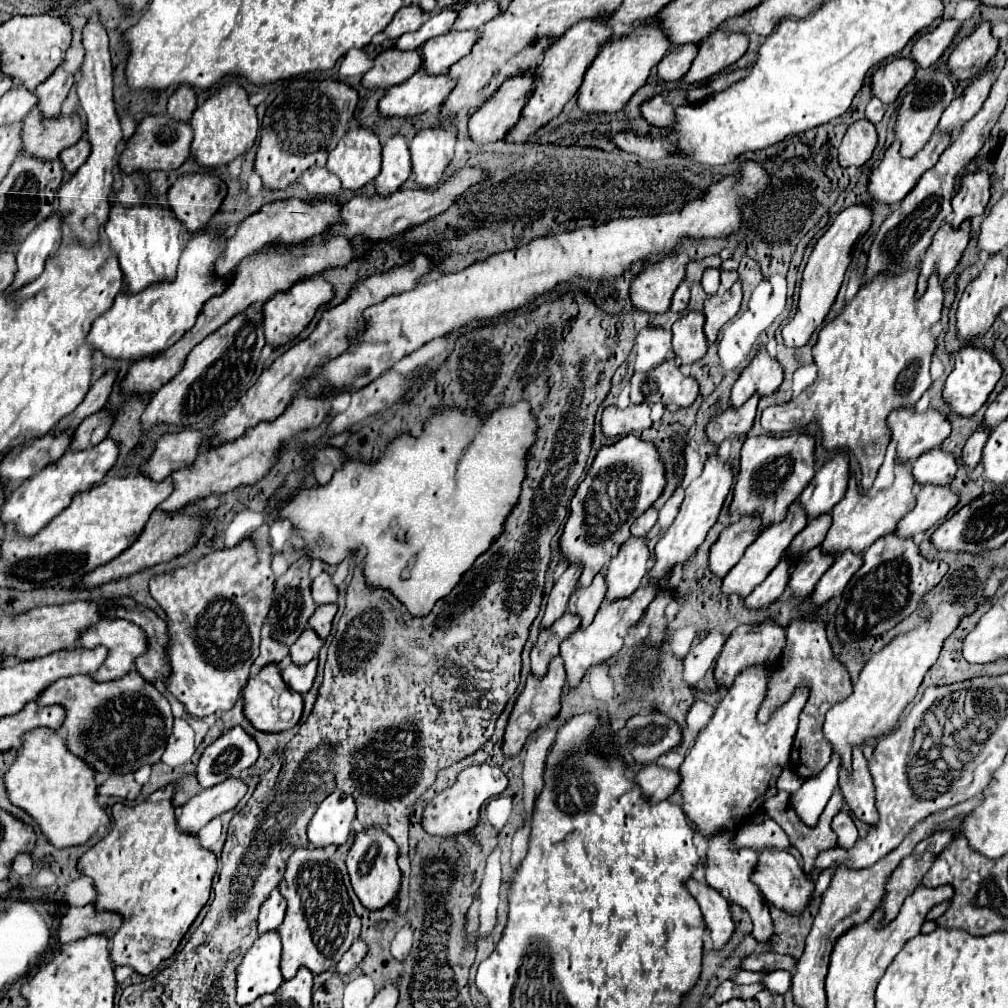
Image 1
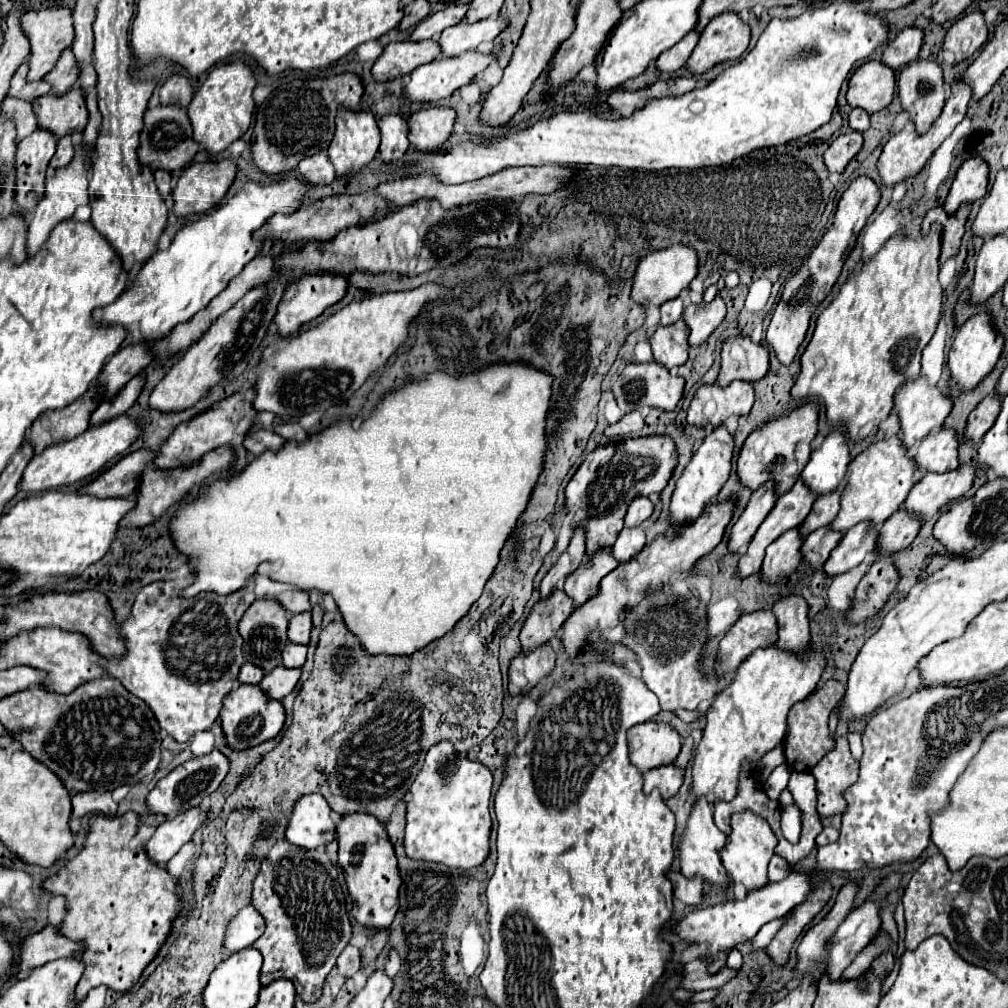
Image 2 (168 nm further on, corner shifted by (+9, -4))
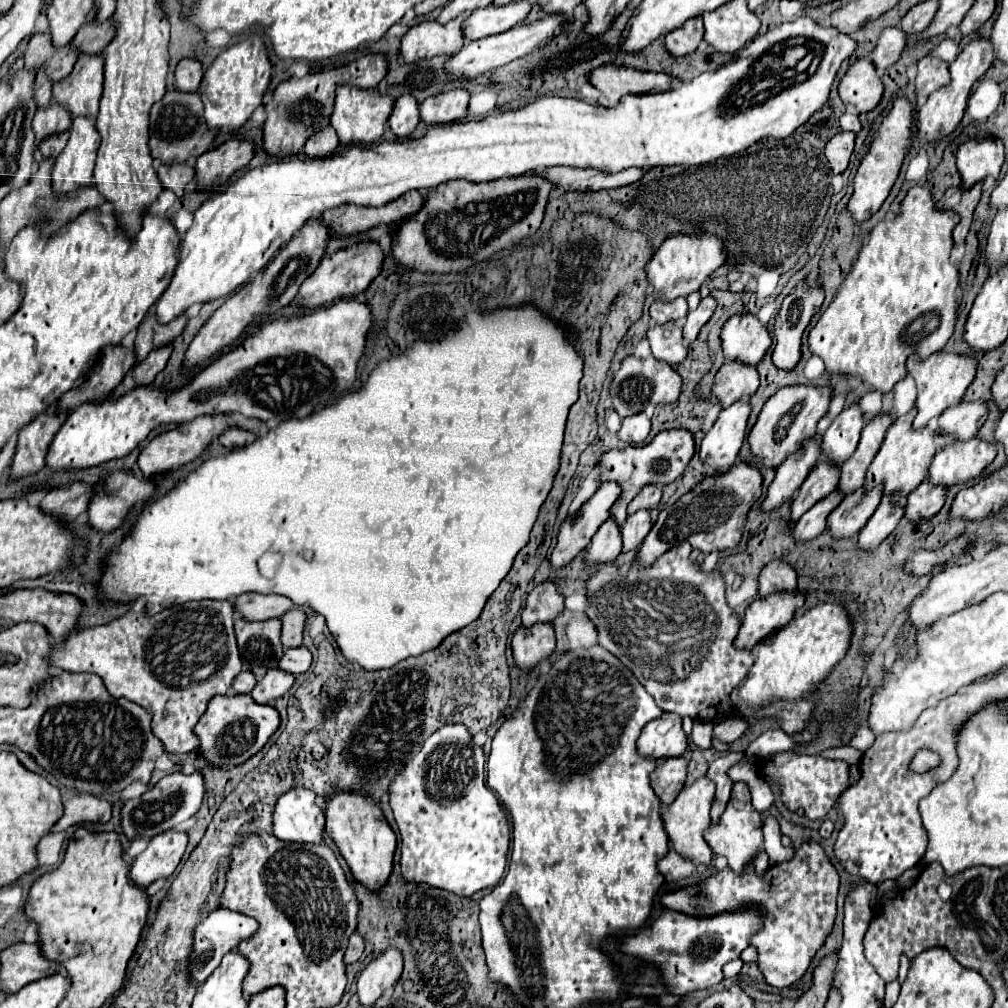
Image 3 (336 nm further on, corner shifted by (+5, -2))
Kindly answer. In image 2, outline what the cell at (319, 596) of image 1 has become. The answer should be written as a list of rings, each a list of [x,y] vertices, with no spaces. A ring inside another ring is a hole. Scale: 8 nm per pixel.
[[[289,588],[277,596],[277,600],[291,612],[291,614],[301,614],[305,610],[311,610],[309,602],[309,592],[299,590],[299,588]]]

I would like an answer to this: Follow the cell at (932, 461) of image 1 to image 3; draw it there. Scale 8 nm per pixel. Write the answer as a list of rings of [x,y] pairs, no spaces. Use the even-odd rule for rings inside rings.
[[[971,400],[961,402],[939,416],[939,432],[949,434],[957,440],[969,440],[977,434],[977,430],[987,420],[987,402],[985,400]]]

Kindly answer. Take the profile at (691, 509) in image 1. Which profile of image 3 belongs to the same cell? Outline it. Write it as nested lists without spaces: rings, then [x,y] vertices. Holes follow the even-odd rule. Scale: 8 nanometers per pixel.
[[[737,400],[729,408],[723,408],[701,442],[701,460],[719,472],[729,470],[739,454],[745,440],[747,420],[751,414],[751,404]]]

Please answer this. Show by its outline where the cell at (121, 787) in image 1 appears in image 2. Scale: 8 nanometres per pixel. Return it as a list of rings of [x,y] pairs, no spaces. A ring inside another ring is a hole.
[[[79,792],[73,796],[73,818],[81,818],[91,812],[115,816],[117,802],[113,800],[111,792]]]

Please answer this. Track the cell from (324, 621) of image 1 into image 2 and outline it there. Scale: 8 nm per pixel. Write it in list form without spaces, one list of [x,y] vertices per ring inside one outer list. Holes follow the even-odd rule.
[[[303,612],[303,614],[295,614],[291,618],[291,624],[289,624],[289,640],[295,642],[295,644],[309,644],[309,638],[311,638],[311,612]]]

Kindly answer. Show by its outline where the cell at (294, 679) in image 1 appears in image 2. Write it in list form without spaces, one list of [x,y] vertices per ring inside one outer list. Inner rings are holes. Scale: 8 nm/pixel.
[[[277,666],[275,670],[265,674],[265,678],[261,680],[261,688],[265,690],[265,694],[269,694],[269,698],[283,700],[287,694],[293,692],[293,688],[299,682],[299,676],[301,676],[299,668]]]

